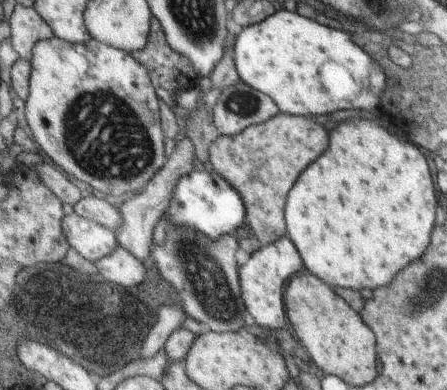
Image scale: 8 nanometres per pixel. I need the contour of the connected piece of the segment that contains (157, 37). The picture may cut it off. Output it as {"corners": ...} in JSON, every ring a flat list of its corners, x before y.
{"corners":[[153,17,150,23,148,44,134,51,133,58,145,66,153,87,176,92,198,85,199,78,189,60,174,52,166,42,159,22]]}

